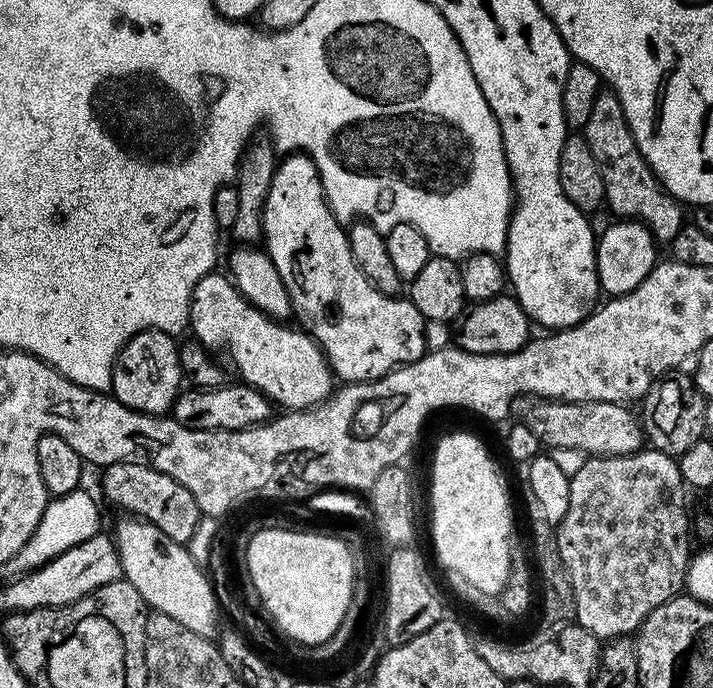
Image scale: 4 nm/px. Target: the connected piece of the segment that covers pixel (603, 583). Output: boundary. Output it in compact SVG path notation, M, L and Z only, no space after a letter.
M641 450L632 452L628 456L593 456L585 459L582 470L578 470L578 474L571 476L570 510L566 510L566 518L562 518L562 522L558 526L562 562L566 566L568 577L574 590L574 602L576 603L575 623L581 624L586 630L590 630L590 634L597 636L601 642L631 637L636 629L639 628L641 622L655 608L662 606L685 587L690 563L690 551L688 552L690 520L688 524L688 508L684 505L684 492L686 493L686 485L680 473L679 463L664 452L655 450Z

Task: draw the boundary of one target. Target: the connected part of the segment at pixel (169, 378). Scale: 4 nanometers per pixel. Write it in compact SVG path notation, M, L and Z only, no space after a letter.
M146 328L134 334L122 346L112 367L111 395L122 406L135 412L145 412L151 416L163 416L171 413L172 404L182 391L182 373L180 370L180 349L173 333L157 328Z

